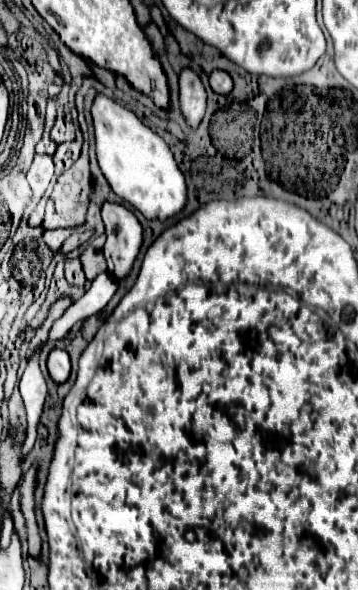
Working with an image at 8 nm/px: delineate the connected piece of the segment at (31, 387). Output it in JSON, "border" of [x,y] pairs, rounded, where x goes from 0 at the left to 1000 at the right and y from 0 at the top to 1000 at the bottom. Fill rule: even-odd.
{"border":[[[109,595],[92,602],[92,608],[81,612],[59,646],[53,646],[53,659],[59,659],[59,673],[64,673],[64,683],[70,683],[70,697],[75,697],[75,744],[64,751],[64,768],[59,768],[59,785],[70,781],[70,775],[81,771],[92,751],[98,751],[98,741],[103,741],[103,717],[109,717],[109,707],[115,707],[115,697],[120,697],[120,680],[126,680],[126,669],[131,669],[131,656],[126,656],[126,642],[109,629]]]}

